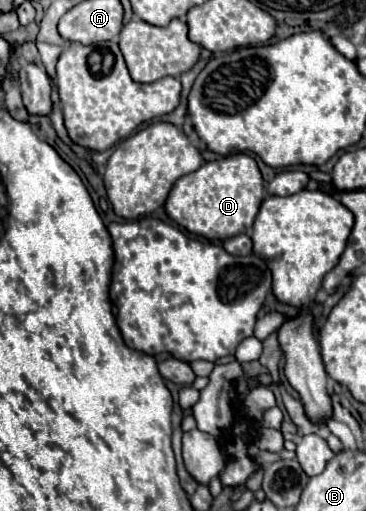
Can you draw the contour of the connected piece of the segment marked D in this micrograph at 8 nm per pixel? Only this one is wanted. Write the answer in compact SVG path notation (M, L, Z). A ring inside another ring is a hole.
M231 154L215 162L205 162L199 170L179 178L171 188L171 194L167 196L165 212L173 222L177 222L179 226L193 234L205 236L209 240L225 240L235 234L245 234L251 230L261 202L263 202L263 178L257 168L257 162L249 154Z

